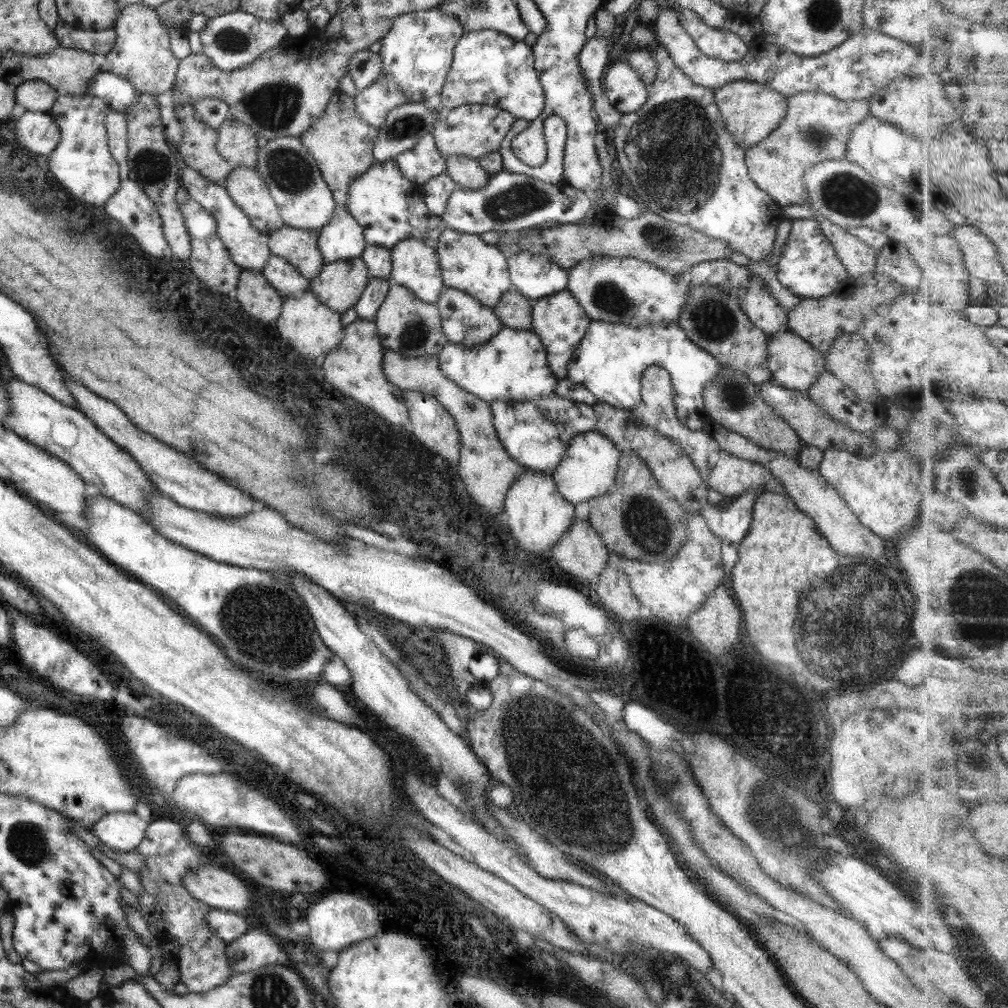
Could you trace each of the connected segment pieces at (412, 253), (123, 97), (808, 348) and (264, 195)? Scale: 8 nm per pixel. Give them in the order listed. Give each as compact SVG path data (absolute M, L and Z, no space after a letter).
M416 239L402 240L391 249L393 284L404 286L419 300L437 304L444 290L436 249Z
M102 70L91 80L87 94L102 99L110 110L121 113L127 112L137 98L137 91L129 80Z
M789 329L768 338L767 364L772 379L790 390L807 392L824 373L824 354Z
M237 166L224 185L257 232L269 235L285 226L265 180L256 169Z

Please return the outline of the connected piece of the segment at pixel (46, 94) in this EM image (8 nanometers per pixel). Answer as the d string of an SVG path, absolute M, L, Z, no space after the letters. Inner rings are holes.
M29 80L17 86L17 101L30 112L49 112L58 92L43 80Z

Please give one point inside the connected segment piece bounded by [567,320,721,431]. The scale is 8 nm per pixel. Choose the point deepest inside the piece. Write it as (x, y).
(610, 360)

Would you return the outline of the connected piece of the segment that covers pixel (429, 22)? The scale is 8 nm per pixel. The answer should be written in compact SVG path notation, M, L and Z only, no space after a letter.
M439 8L405 12L396 16L392 28L381 38L381 71L368 88L355 96L355 111L360 119L380 128L387 114L406 103L426 101L440 94L453 63L454 49L464 34L462 25Z

